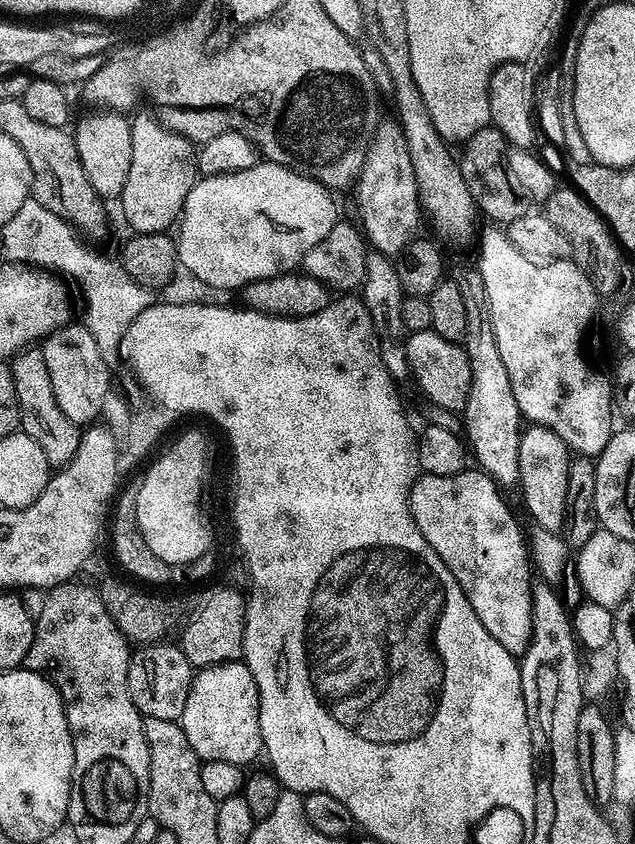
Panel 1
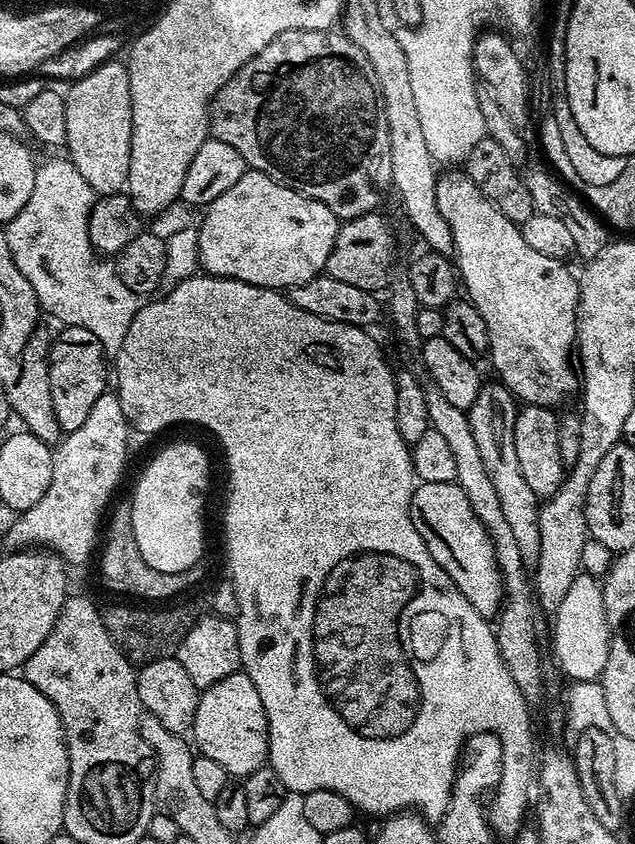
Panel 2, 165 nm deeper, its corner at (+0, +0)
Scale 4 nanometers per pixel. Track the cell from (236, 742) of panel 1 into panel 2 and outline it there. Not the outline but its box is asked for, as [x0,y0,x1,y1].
[191,670,268,778]

